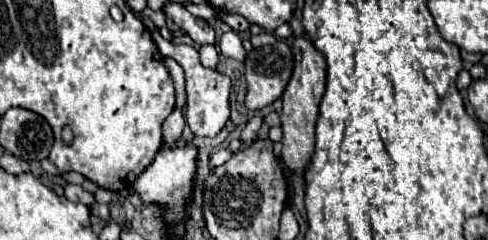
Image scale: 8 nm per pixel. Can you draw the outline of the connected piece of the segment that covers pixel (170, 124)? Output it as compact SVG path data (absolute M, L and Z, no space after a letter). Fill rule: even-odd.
M175 109L165 121L163 121L163 145L175 145L175 141L179 141L181 131L185 127L185 119L183 113L179 109Z

